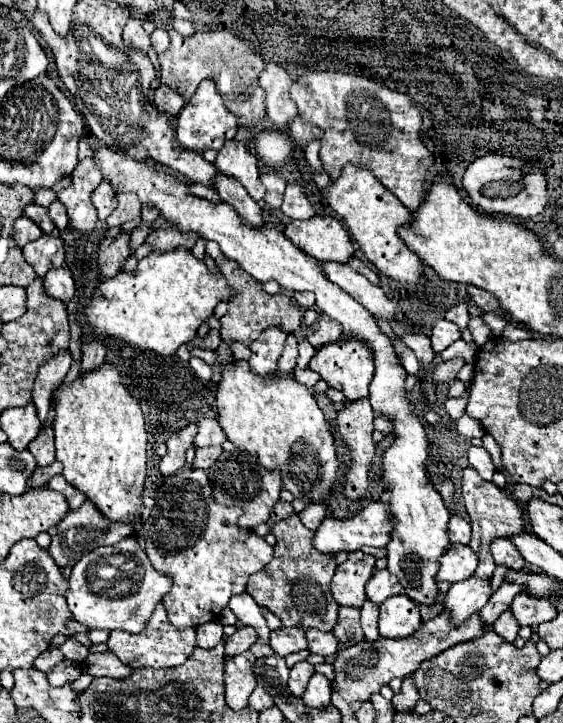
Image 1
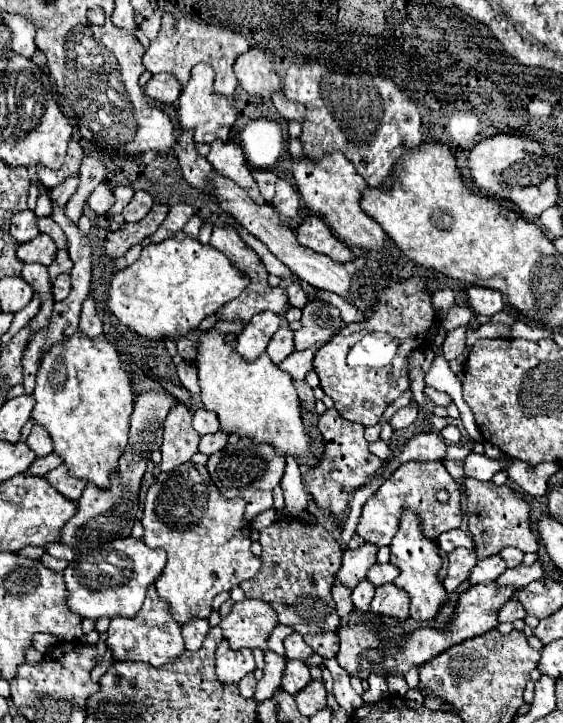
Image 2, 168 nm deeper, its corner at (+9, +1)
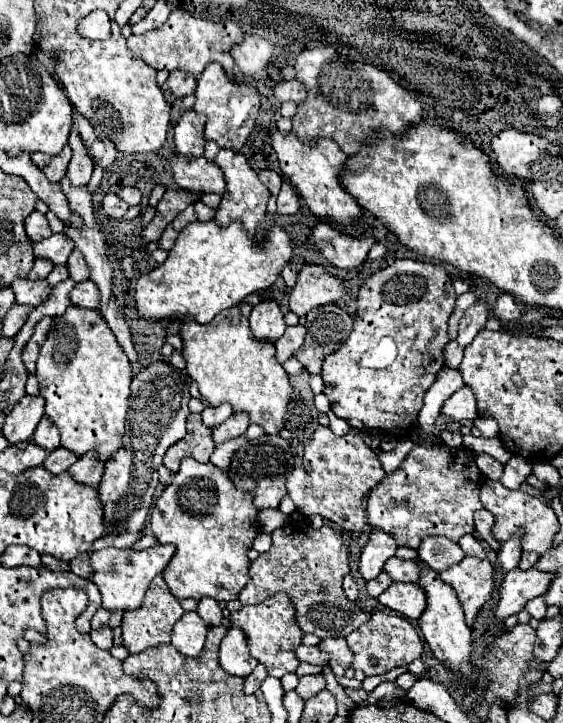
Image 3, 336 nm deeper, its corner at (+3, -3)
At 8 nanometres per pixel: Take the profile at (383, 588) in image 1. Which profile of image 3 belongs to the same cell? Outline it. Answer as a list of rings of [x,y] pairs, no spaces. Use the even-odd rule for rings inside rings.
[[[390,557],[384,565],[386,573],[394,579],[394,581],[402,581],[402,583],[410,583],[410,581],[418,581],[420,579],[420,559],[398,559],[398,557]]]

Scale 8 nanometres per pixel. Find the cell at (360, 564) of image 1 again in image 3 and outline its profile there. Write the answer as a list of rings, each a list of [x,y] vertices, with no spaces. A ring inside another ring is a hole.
[[[372,529],[370,539],[360,555],[360,575],[366,581],[378,577],[380,571],[384,569],[384,563],[390,557],[394,557],[396,549],[398,549],[398,545],[394,543],[394,539],[390,535],[386,535],[384,531]]]

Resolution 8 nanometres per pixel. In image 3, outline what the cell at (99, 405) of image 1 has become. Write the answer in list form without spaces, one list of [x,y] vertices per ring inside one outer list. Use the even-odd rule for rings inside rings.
[[[70,305],[64,315],[54,319],[54,327],[40,347],[36,377],[40,395],[46,399],[46,415],[60,429],[62,447],[76,455],[94,449],[102,461],[122,447],[132,367],[98,311]]]

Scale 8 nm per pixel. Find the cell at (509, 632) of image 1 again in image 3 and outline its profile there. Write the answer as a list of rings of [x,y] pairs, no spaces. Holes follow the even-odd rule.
[[[536,597],[536,599],[528,601],[526,611],[528,611],[528,613],[534,617],[534,619],[542,621],[542,619],[546,617],[546,601],[544,601],[544,597]]]

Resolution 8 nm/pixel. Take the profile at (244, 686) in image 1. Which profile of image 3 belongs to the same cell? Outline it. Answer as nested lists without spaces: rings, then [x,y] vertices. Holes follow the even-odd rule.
[[[230,627],[226,637],[220,643],[220,665],[236,677],[246,677],[258,665],[258,661],[250,655],[246,635],[238,627]]]

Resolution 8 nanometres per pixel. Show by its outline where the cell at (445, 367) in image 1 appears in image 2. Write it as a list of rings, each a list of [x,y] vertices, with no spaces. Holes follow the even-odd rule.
[[[458,327],[446,335],[446,341],[442,345],[444,359],[446,361],[456,359],[458,355],[464,353],[464,349],[466,349],[466,327]]]

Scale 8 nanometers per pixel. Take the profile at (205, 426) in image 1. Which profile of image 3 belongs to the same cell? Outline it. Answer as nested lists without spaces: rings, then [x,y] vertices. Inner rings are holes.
[[[222,403],[222,405],[218,405],[218,407],[206,407],[204,411],[202,411],[202,419],[204,419],[204,423],[208,425],[208,427],[216,427],[216,425],[220,425],[222,421],[226,421],[228,417],[230,417],[230,413],[232,413],[232,407],[230,407],[230,403]]]

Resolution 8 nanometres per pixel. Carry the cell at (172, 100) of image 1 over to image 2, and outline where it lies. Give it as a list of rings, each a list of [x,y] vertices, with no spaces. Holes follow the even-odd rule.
[[[168,73],[154,75],[144,87],[144,93],[150,99],[154,99],[156,103],[164,103],[164,105],[176,105],[180,91],[182,91],[180,83],[176,83],[176,79]]]

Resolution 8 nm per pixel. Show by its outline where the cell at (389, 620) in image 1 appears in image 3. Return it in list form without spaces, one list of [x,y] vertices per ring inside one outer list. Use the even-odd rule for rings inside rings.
[[[394,583],[378,597],[378,601],[406,619],[418,619],[426,609],[426,593],[418,583]]]

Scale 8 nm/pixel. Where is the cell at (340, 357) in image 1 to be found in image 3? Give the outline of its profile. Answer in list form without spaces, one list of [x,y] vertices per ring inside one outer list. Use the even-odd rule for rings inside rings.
[[[396,259],[392,265],[368,277],[358,291],[358,311],[350,337],[322,363],[324,395],[330,399],[332,413],[358,431],[376,429],[384,433],[400,431],[410,435],[416,427],[422,399],[432,387],[438,371],[444,367],[444,347],[450,341],[448,317],[454,311],[456,297],[458,295],[446,269],[438,263]]]

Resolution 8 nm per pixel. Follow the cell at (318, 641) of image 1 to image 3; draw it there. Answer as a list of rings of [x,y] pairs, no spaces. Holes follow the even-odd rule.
[[[324,639],[318,645],[322,651],[330,653],[330,667],[336,677],[344,677],[344,671],[352,665],[352,651],[346,645],[346,639]]]

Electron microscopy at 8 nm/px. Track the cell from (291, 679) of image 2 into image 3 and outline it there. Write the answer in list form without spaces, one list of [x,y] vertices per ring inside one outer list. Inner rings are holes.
[[[318,673],[318,675],[306,675],[306,677],[300,679],[300,683],[296,687],[296,693],[306,701],[312,695],[320,693],[324,687],[326,687],[326,679],[324,679],[322,673]]]

